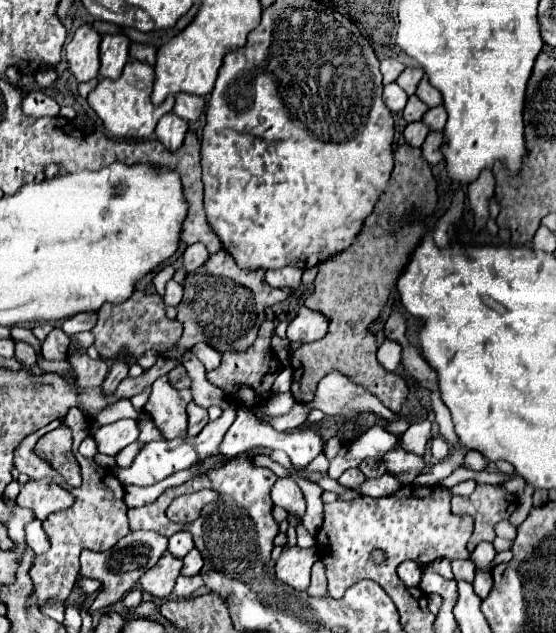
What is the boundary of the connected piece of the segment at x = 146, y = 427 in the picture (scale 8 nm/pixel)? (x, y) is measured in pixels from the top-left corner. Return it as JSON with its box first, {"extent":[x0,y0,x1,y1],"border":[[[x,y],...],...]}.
{"extent":[138,420,162,444],"border":[[[138,420],[138,426],[140,426],[140,438],[138,438],[138,442],[146,444],[150,440],[160,440],[162,438],[162,434],[154,428],[154,424],[150,420]]]}

